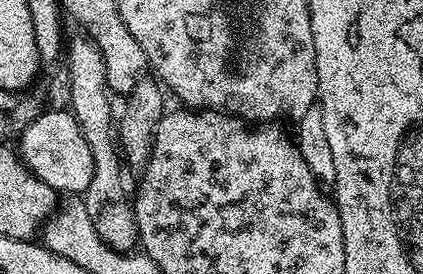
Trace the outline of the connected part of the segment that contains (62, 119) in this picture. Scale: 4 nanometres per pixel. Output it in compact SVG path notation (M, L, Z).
M43 110L25 127L18 152L27 168L57 193L82 195L94 175L94 159L90 147L78 127L76 117L69 110Z

